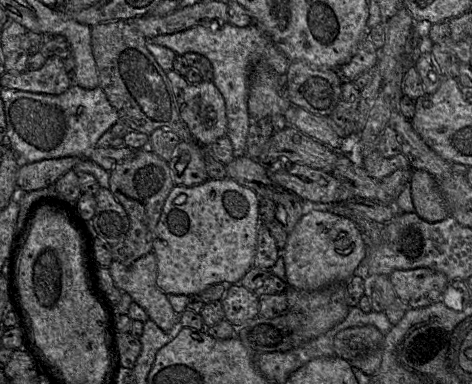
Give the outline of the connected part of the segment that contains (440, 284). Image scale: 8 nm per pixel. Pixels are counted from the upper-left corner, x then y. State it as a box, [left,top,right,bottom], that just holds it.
[389,268,450,308]

